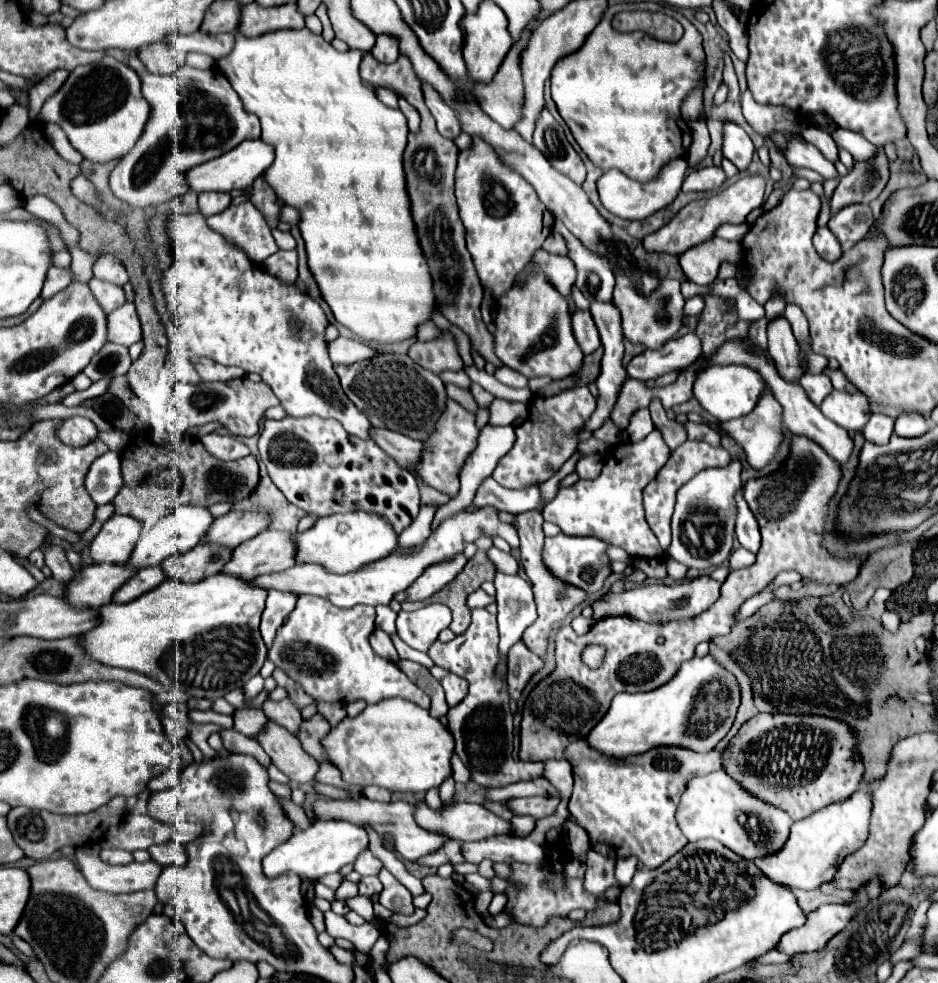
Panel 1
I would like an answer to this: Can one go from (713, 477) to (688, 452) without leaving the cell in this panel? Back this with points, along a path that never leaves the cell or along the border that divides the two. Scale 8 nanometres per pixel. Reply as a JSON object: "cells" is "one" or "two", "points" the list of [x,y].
{"cells":"two","points":[[670,544],[671,519],[675,510],[678,490],[694,478],[698,472],[708,468],[726,467],[733,459]]}

